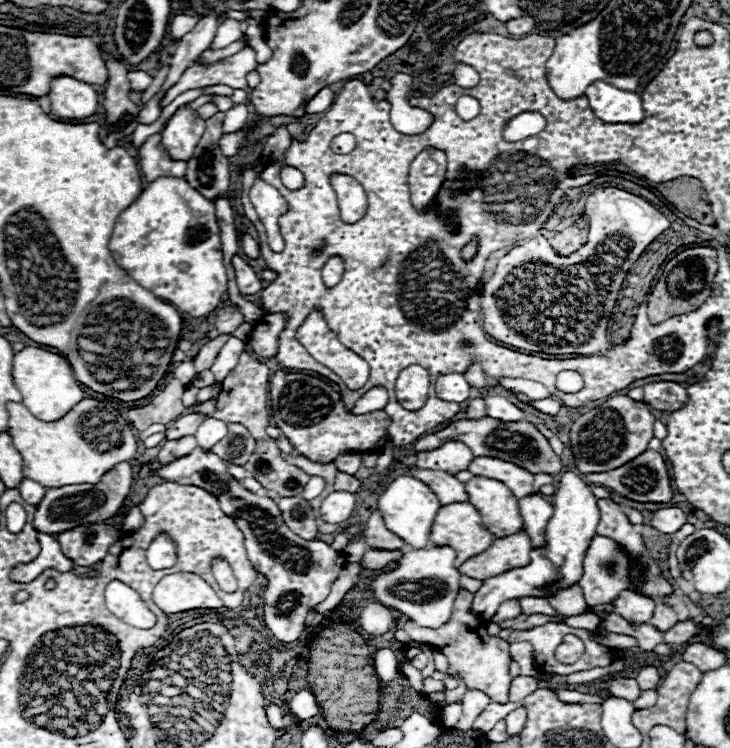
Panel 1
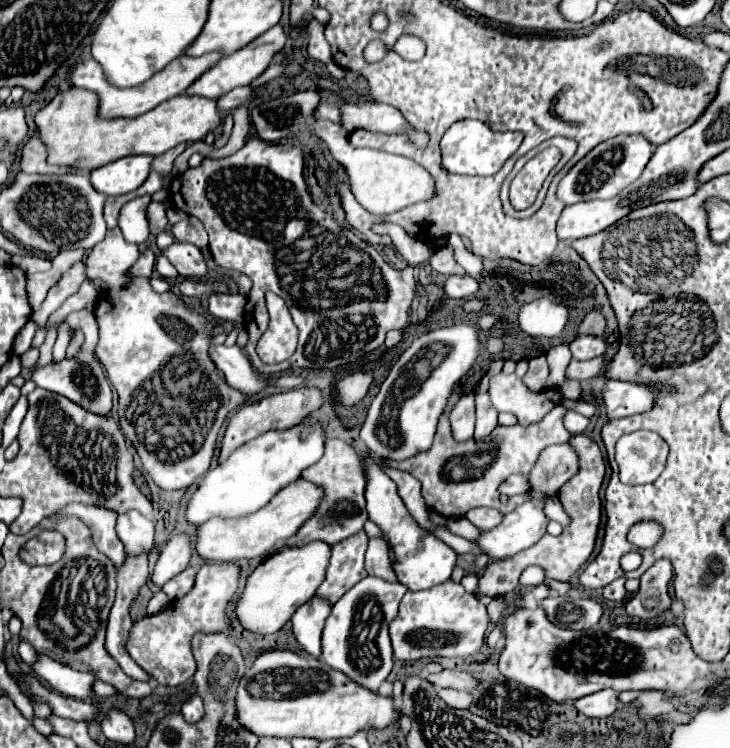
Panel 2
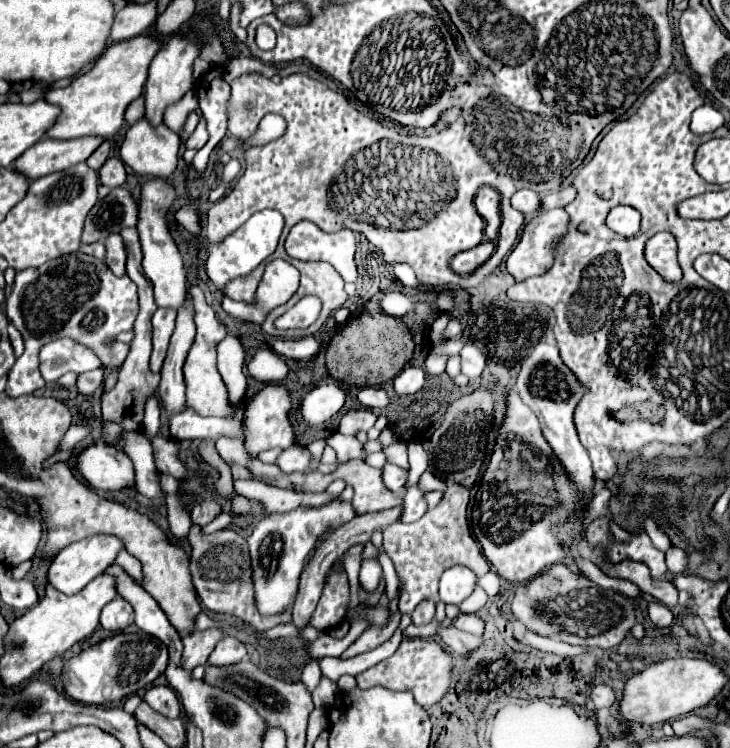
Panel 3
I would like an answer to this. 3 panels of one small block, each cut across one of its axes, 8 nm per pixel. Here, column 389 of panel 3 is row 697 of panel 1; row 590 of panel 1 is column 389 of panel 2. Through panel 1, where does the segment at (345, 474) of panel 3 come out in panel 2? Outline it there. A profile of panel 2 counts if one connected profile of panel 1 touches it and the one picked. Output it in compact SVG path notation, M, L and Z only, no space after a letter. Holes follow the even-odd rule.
M558 404L556 408L552 408L552 412L548 412L548 416L544 416L536 424L530 424L530 426L516 424L510 428L496 426L496 430L488 438L478 442L468 440L464 444L458 444L452 438L448 418L440 416L436 438L428 452L420 452L402 462L384 460L384 464L388 468L404 470L414 478L418 478L422 482L422 498L426 506L438 512L440 516L446 516L446 518L464 516L470 508L476 508L476 506L488 506L488 508L500 510L502 508L498 500L500 482L504 482L510 474L524 474L524 476L530 474L538 454L546 446L568 442L570 434L562 424L564 412L566 408Z

